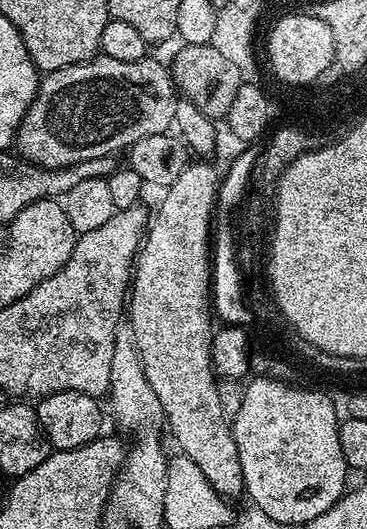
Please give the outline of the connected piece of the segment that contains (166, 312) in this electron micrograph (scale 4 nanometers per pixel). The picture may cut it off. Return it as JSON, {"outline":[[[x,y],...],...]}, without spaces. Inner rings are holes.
{"outline":[[[192,160],[189,161],[187,168],[182,172],[182,176],[178,176],[178,180],[167,183],[164,199],[160,202],[156,214],[151,215],[148,229],[145,233],[143,243],[137,253],[134,263],[134,273],[130,279],[130,297],[126,302],[126,322],[130,327],[133,342],[136,343],[136,351],[142,360],[142,372],[146,372],[146,380],[150,380],[150,388],[154,388],[154,393],[158,395],[158,404],[162,404],[162,412],[164,413],[164,421],[167,429],[172,429],[172,434],[176,437],[176,442],[180,445],[179,453],[183,457],[194,460],[194,464],[198,464],[198,468],[208,480],[210,480],[214,489],[221,494],[226,500],[233,500],[239,494],[245,493],[244,477],[242,476],[242,464],[238,460],[238,448],[236,441],[232,435],[232,424],[230,416],[222,408],[222,403],[218,401],[218,388],[216,387],[218,375],[212,368],[212,336],[214,333],[214,311],[213,311],[213,295],[212,295],[212,259],[210,257],[210,235],[213,233],[212,226],[212,208],[217,205],[217,194],[219,192],[222,174],[211,166],[208,160]]]}

